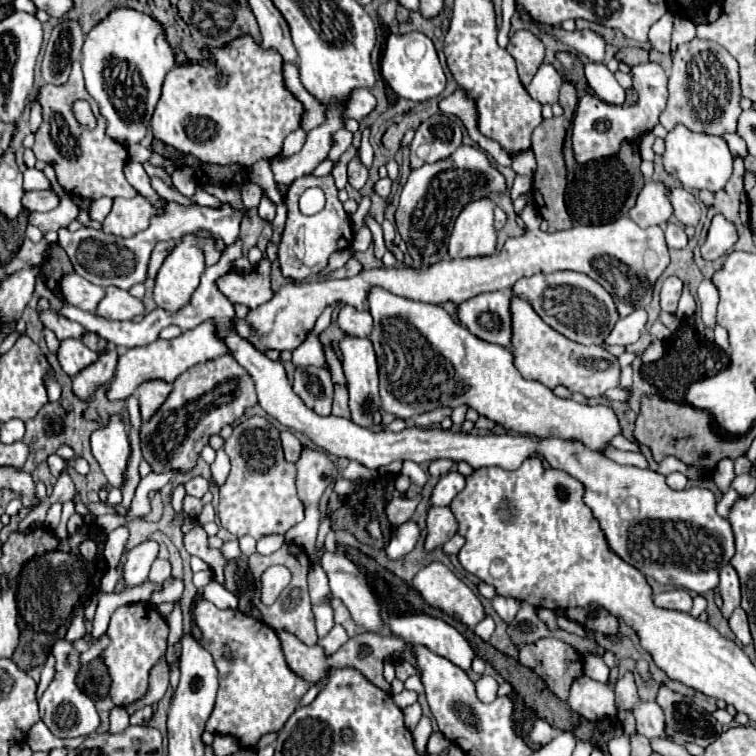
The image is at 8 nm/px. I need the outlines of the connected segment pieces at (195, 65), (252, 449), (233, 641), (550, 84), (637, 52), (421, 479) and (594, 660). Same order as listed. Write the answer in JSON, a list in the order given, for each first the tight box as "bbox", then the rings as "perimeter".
[{"bbox":[151,35,305,167],"perimeter":[[[251,35],[237,37],[225,47],[207,47],[213,55],[209,65],[201,61],[189,61],[175,65],[163,81],[161,99],[151,117],[153,137],[171,145],[183,153],[191,153],[203,163],[217,165],[243,165],[249,167],[259,159],[271,159],[279,155],[283,139],[301,127],[305,107],[285,87],[283,81],[283,59],[277,49],[261,47]]]},{"bbox":[219,417,305,539],"perimeter":[[[247,417],[233,427],[233,435],[225,441],[225,453],[231,459],[231,471],[227,481],[219,487],[219,519],[221,525],[233,533],[235,537],[251,535],[255,539],[271,535],[271,533],[287,533],[293,525],[297,525],[305,517],[305,503],[299,499],[295,489],[295,469],[293,463],[283,459],[279,431],[271,425],[267,417]]]},{"bbox":[195,599,309,749],"perimeter":[[[205,599],[195,605],[195,621],[203,631],[201,645],[213,655],[219,669],[217,703],[205,729],[209,733],[235,735],[247,749],[263,733],[281,731],[289,715],[299,707],[309,683],[287,667],[277,633],[269,625],[243,615],[239,609],[223,611]]]},{"bbox":[527,65,563,105],"perimeter":[[[541,65],[539,71],[535,73],[533,81],[527,85],[527,93],[539,101],[541,105],[549,103],[557,103],[557,97],[559,97],[559,87],[563,83],[563,77],[555,71],[553,65]]]},{"bbox":[617,47,649,67],"perimeter":[[[625,47],[625,49],[619,49],[617,59],[627,63],[629,67],[633,67],[637,63],[647,63],[649,61],[649,53],[645,49],[641,49],[641,47]]]},{"bbox":[401,461,427,487],"perimeter":[[[405,461],[405,463],[403,463],[401,473],[403,473],[403,475],[407,475],[407,477],[409,477],[413,483],[417,483],[419,487],[423,487],[423,485],[425,485],[425,481],[427,481],[425,473],[421,471],[421,467],[419,467],[417,463],[413,463],[413,461]]]},{"bbox":[583,657,609,683],"perimeter":[[[587,657],[585,661],[583,661],[583,673],[587,675],[587,677],[591,677],[591,679],[595,679],[595,681],[603,681],[603,683],[607,683],[607,677],[609,677],[609,669],[607,669],[607,665],[599,659],[599,657]]]}]

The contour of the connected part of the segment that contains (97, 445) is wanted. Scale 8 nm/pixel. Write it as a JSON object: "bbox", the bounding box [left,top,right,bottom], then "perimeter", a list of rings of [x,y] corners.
{"bbox":[91,413,131,489],"perimeter":[[[113,413],[103,427],[91,433],[91,449],[107,481],[113,487],[123,489],[131,443],[125,427],[125,417],[121,413]]]}

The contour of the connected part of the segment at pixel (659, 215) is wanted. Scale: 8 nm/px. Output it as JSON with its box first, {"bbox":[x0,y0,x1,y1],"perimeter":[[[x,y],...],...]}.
{"bbox":[629,181,673,227],"perimeter":[[[647,181],[641,189],[635,207],[629,211],[629,217],[639,227],[651,227],[651,225],[663,225],[673,213],[673,207],[667,199],[669,187],[659,181]]]}

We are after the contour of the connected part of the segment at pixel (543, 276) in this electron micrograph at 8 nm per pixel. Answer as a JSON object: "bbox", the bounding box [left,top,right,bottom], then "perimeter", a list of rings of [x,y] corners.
{"bbox":[511,271,619,345],"perimeter":[[[557,271],[557,273],[537,273],[531,277],[523,277],[517,281],[511,291],[529,301],[537,313],[541,313],[541,319],[553,327],[557,333],[569,337],[571,341],[593,345],[601,343],[613,329],[613,325],[619,319],[617,307],[613,303],[613,297],[591,277],[583,273],[571,273],[571,271]]]}

